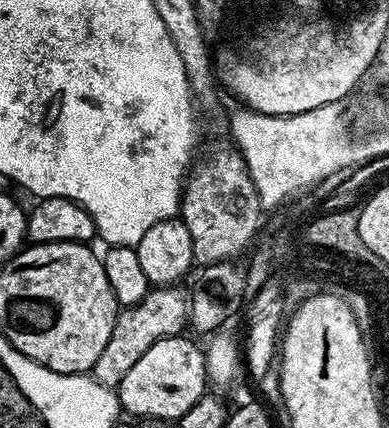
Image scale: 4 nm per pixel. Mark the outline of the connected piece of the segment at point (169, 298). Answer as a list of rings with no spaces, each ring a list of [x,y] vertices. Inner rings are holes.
[[[172,286],[153,287],[141,304],[117,311],[110,342],[106,342],[106,350],[98,354],[98,362],[94,362],[92,367],[90,375],[93,380],[107,388],[119,389],[122,378],[126,378],[126,370],[130,370],[130,366],[134,366],[134,362],[138,362],[138,358],[142,358],[142,354],[146,354],[146,350],[154,346],[154,342],[167,336],[181,335],[180,323],[185,323],[188,305],[181,302],[182,296],[176,291]],[[179,300],[180,304],[176,304]]]

